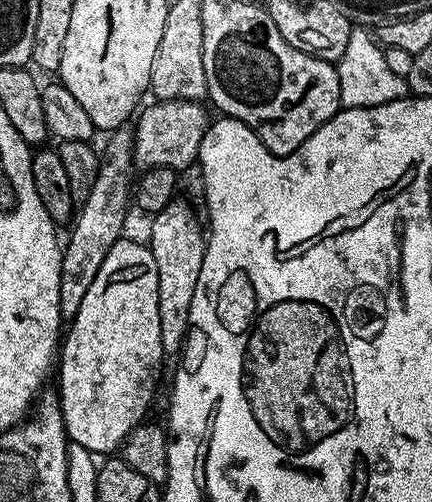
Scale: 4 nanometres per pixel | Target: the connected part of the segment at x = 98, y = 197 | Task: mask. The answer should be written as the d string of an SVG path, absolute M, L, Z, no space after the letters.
M130 128L116 129L110 134L107 146L101 149L101 160L97 179L93 179L93 191L78 206L73 217L73 224L70 226L71 234L65 237L65 244L62 246L63 258L61 259L61 285L60 285L60 315L63 319L73 319L81 307L81 299L85 299L85 291L93 283L97 271L101 271L101 263L105 255L109 255L109 247L117 243L124 236L123 224L127 221L127 205L129 209L129 198L133 193L133 172L132 156L134 153L135 134Z

